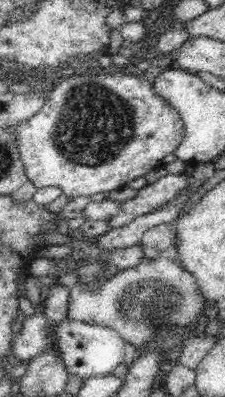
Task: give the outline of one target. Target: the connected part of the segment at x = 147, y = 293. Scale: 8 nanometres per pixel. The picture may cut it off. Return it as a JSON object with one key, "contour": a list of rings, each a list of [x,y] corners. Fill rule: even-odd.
{"contour":[[[163,253],[153,258],[144,256],[138,266],[118,272],[111,271],[108,277],[92,280],[86,286],[78,281],[69,288],[67,316],[88,324],[114,329],[125,343],[131,344],[140,353],[154,350],[156,346],[164,346],[164,342],[168,342],[168,336],[171,336],[174,330],[175,334],[192,330],[196,318],[203,313],[205,304],[208,303],[205,294],[199,289],[195,276],[175,263],[170,254]]]}

